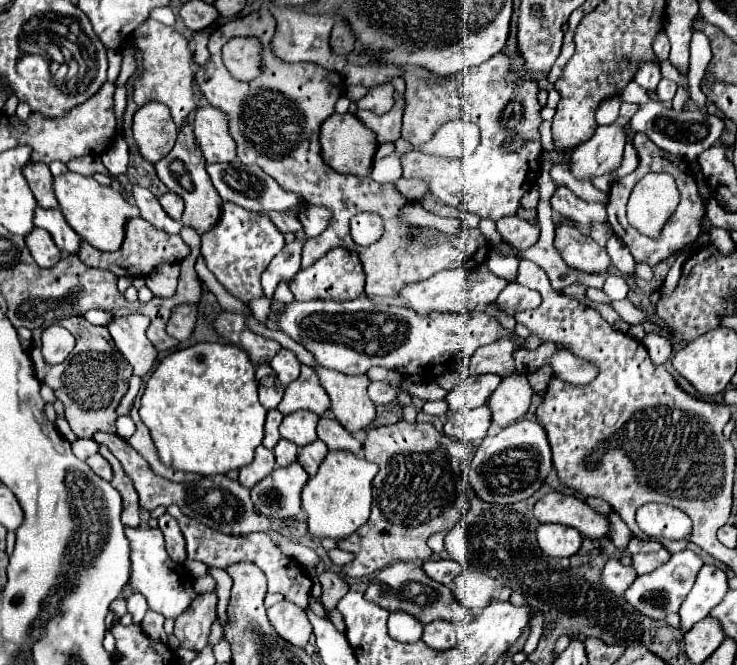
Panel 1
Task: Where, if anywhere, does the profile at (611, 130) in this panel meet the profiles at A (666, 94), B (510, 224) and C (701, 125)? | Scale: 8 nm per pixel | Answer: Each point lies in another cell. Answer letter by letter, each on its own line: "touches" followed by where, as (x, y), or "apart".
A: apart
B: apart
C: touches (635, 111)

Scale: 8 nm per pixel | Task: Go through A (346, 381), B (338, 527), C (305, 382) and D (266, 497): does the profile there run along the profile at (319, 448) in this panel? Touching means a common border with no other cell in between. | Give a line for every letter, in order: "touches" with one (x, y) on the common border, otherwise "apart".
A: apart
B: touches (318, 466)
C: apart
D: touches (303, 468)

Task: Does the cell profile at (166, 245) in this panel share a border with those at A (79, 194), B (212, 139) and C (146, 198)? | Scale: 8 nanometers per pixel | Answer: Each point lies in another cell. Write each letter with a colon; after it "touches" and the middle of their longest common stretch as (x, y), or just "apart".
A: touches (121, 243)
B: apart
C: touches (157, 228)

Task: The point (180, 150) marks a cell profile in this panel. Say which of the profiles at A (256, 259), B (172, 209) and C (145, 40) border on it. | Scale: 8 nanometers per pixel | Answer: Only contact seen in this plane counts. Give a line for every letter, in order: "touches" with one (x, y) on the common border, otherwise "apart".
A: touches (216, 222)
B: touches (183, 202)
C: touches (184, 123)

